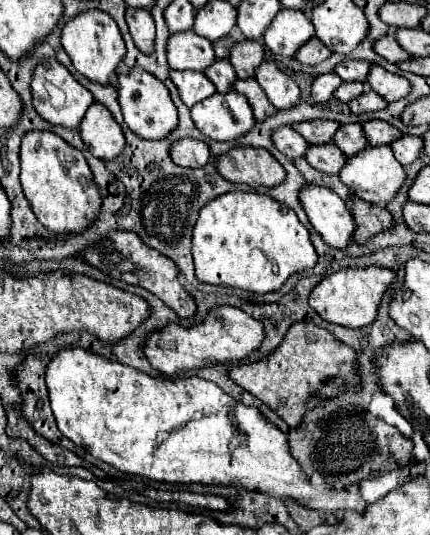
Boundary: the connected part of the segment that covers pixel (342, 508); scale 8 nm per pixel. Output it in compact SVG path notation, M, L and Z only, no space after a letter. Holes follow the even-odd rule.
M83 348L61 350L47 366L45 382L49 388L51 408L57 420L57 426L63 436L73 440L77 446L85 446L95 458L111 464L113 468L139 474L159 482L171 484L213 484L213 486L235 486L253 492L261 492L269 498L291 498L301 506L321 512L321 514L337 514L355 510L359 514L365 512L367 502L363 500L357 486L349 486L343 490L327 490L313 494L311 482L305 476L297 458L291 456L291 448L287 444L287 434L283 434L275 424L267 422L267 418L253 406L245 406L241 402L235 404L231 396L227 396L217 384L201 380L201 378L185 378L185 380L163 380L151 378L131 366L123 366L119 362L105 360L97 354L91 354ZM241 438L237 446L231 444Z

